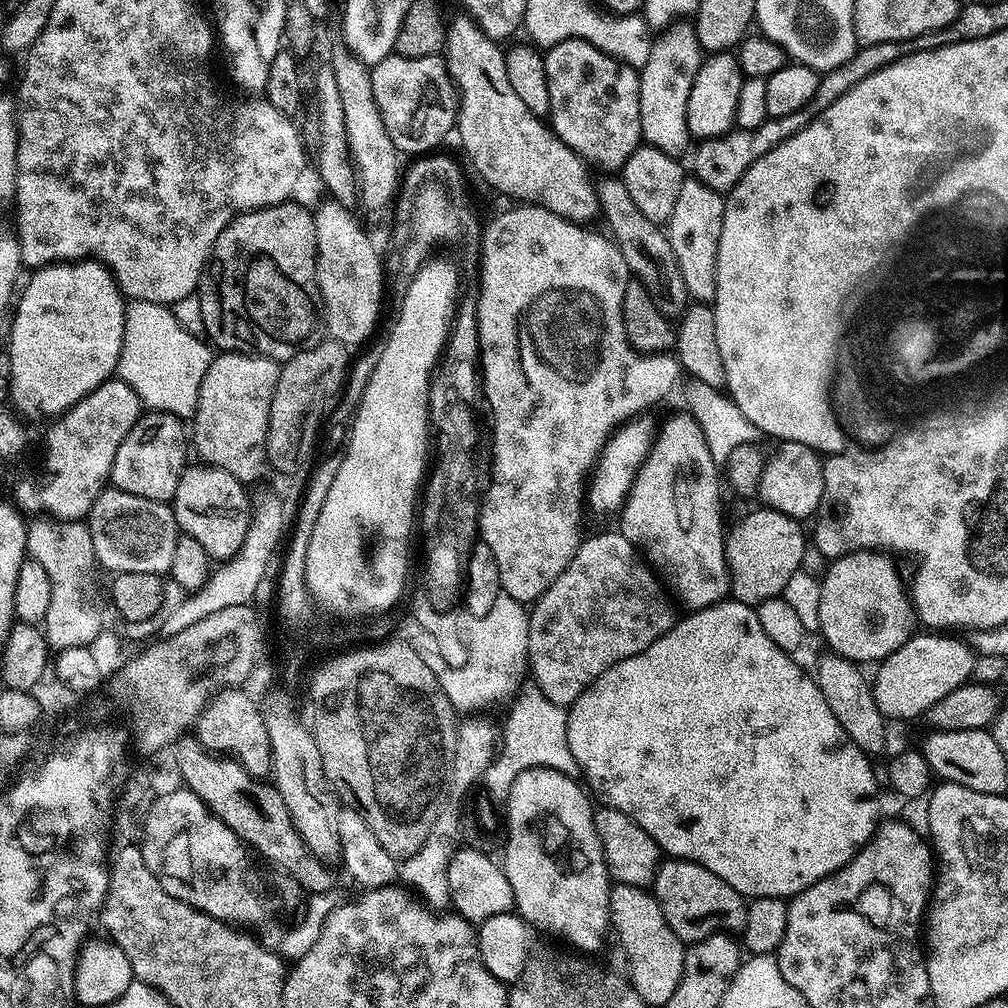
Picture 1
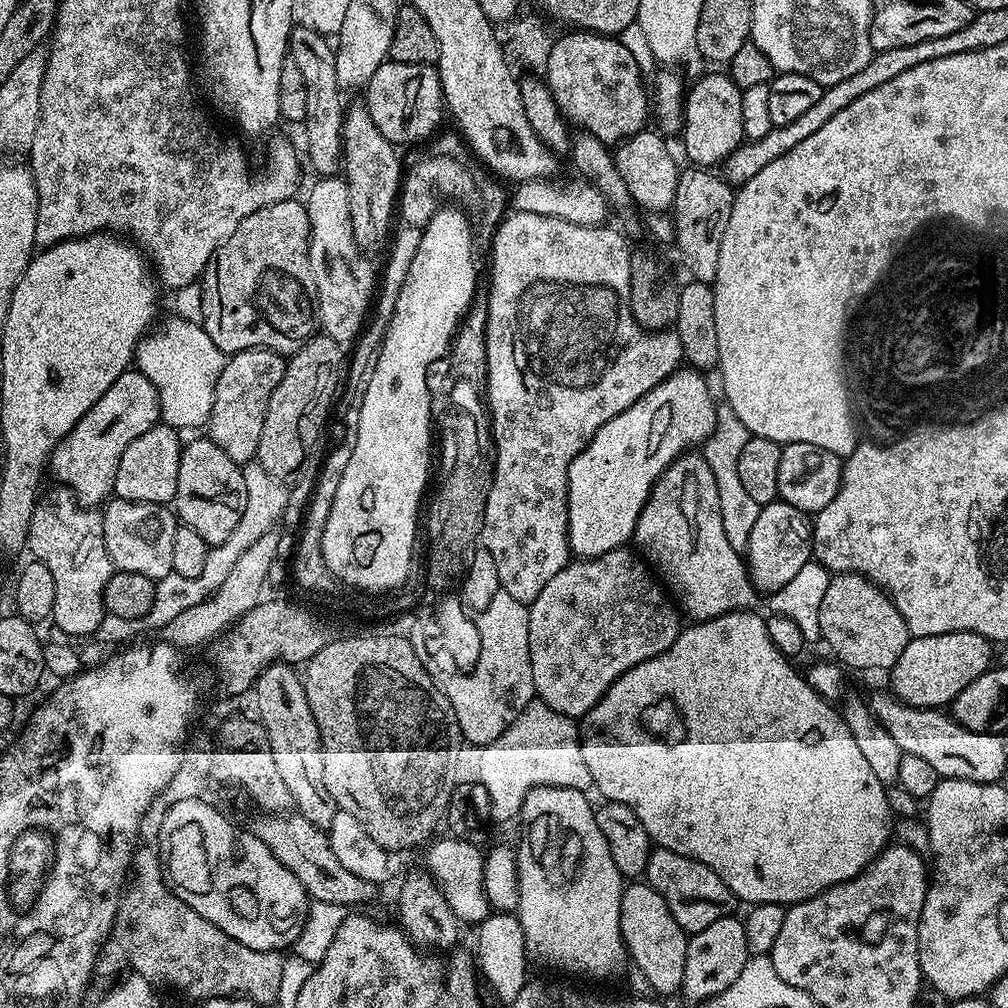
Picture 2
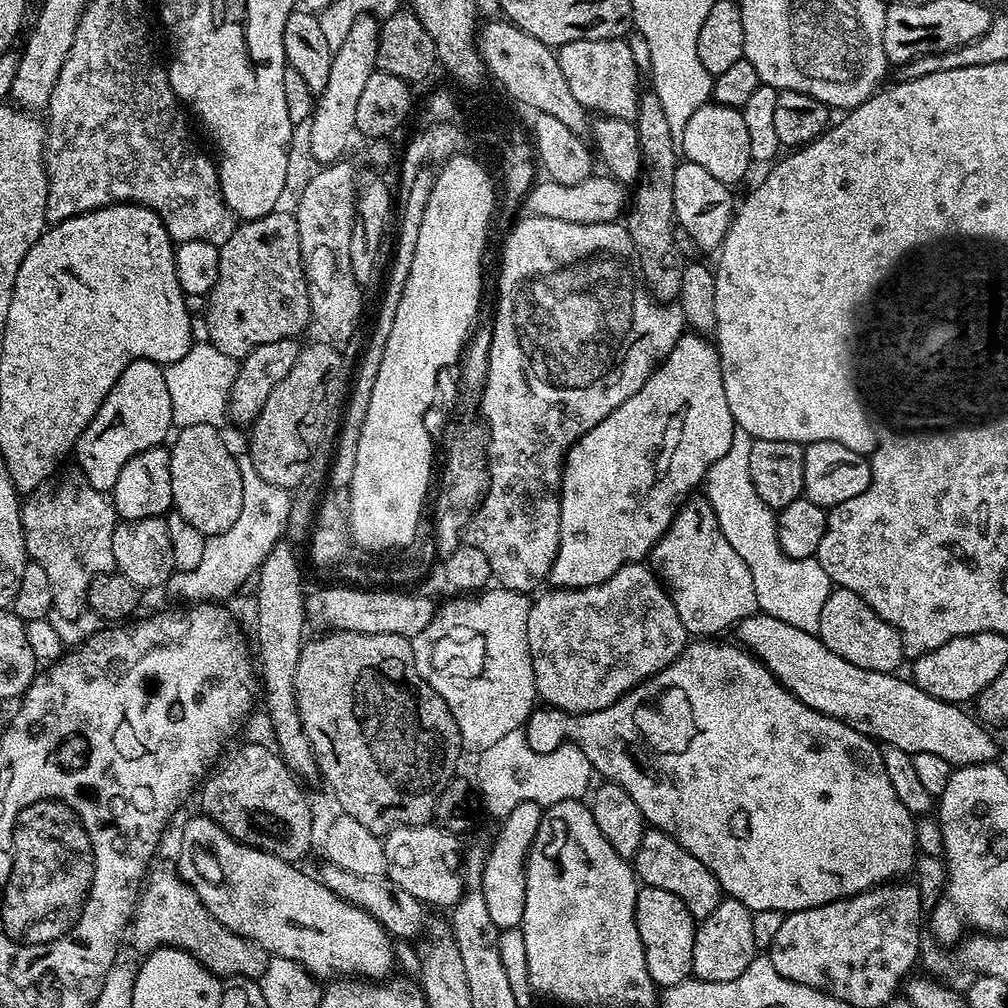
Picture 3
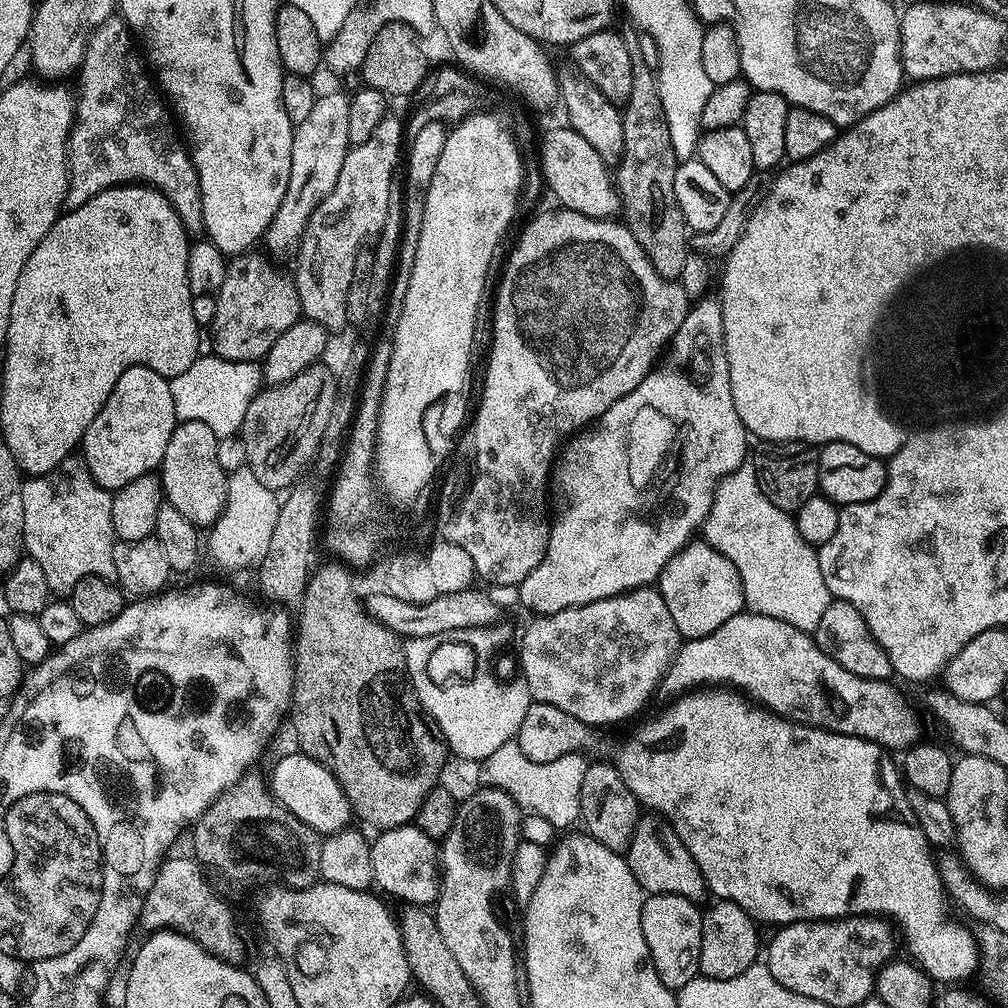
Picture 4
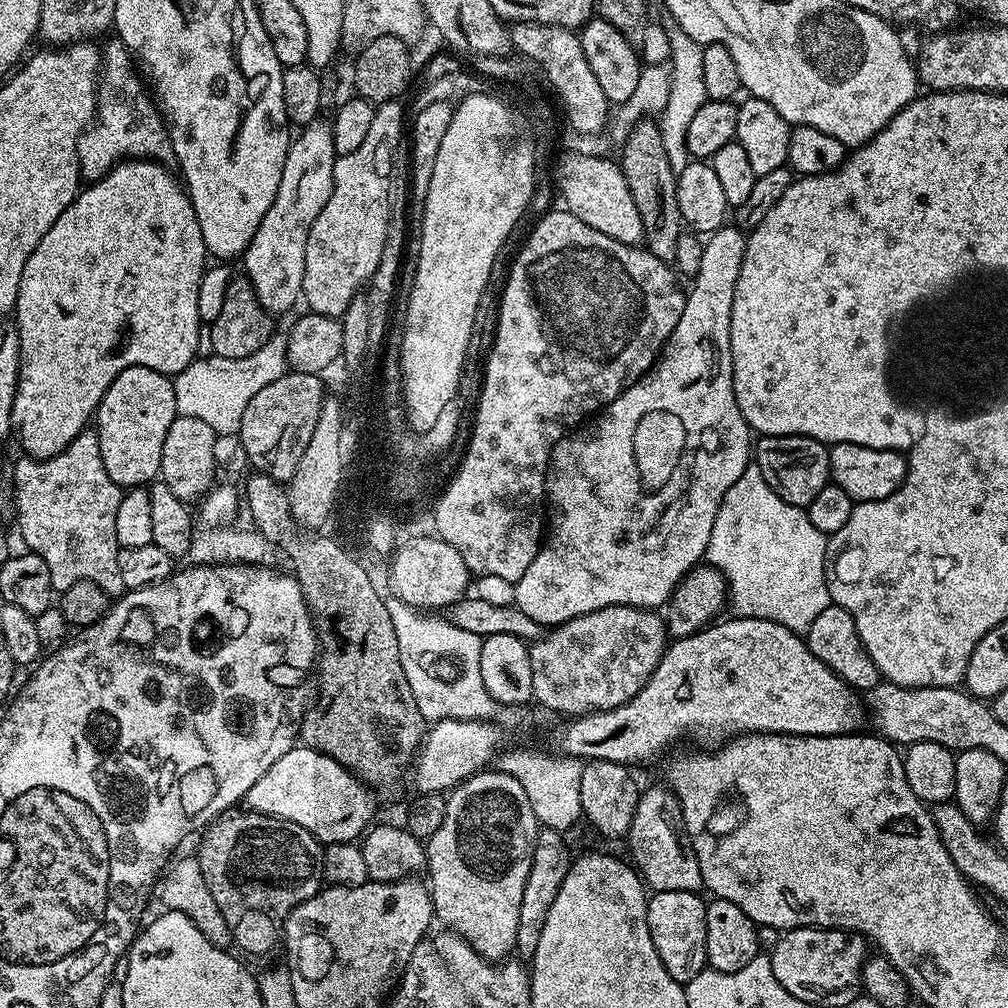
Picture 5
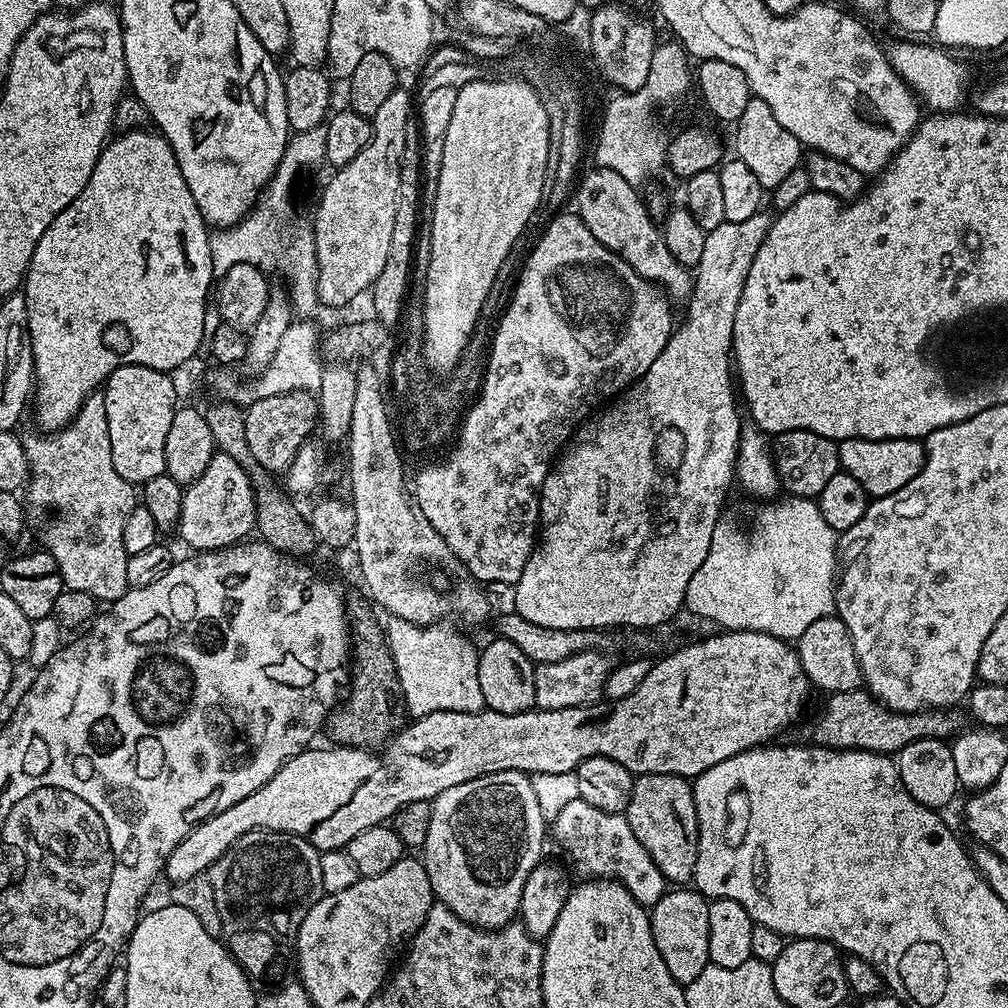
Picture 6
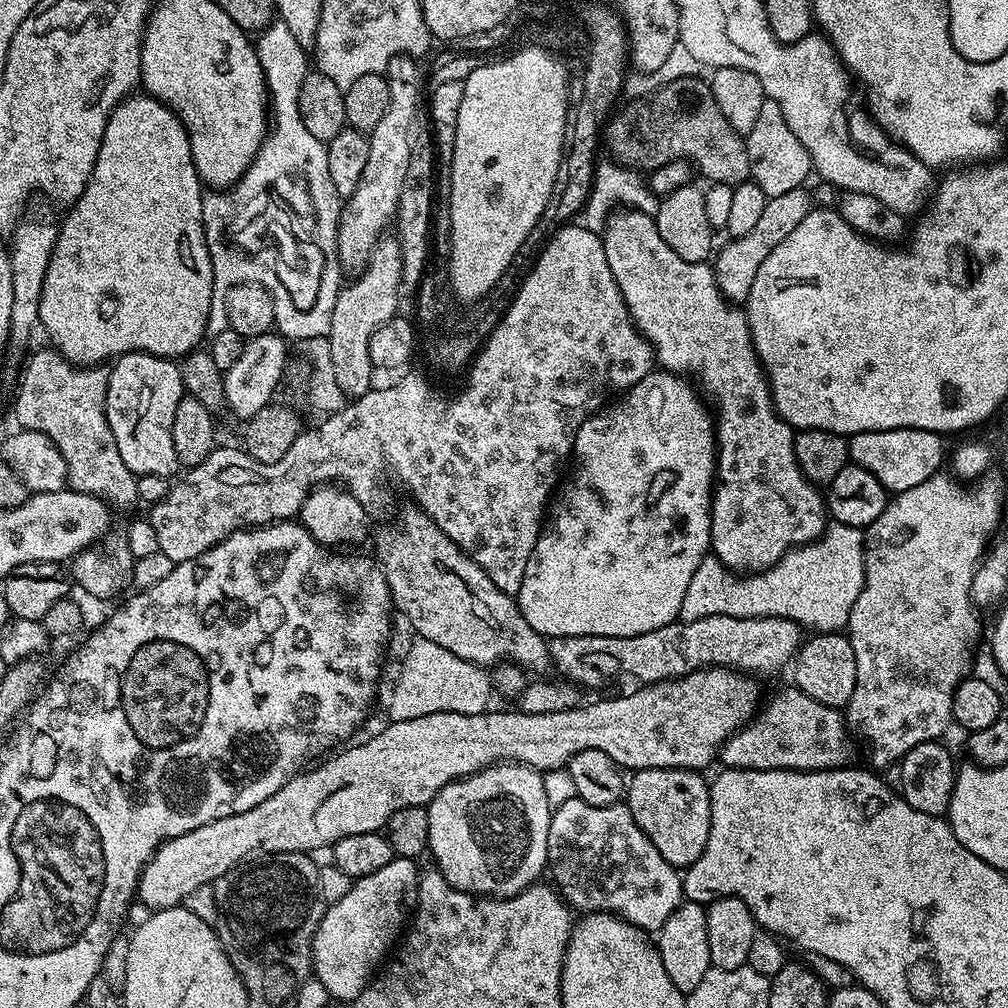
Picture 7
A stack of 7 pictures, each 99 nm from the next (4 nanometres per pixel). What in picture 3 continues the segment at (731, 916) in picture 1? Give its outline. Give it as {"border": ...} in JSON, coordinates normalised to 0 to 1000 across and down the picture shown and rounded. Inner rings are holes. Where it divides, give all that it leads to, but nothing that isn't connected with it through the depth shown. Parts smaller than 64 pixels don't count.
{"border":[[[644,820],[637,827],[637,835],[633,835],[629,850],[629,864],[636,878],[665,883],[665,887],[677,891],[688,911],[702,909],[714,898],[716,886],[712,871],[708,871],[708,867],[704,867],[704,863],[696,859],[688,847],[682,845],[674,835],[660,825],[654,825],[652,821]]]}

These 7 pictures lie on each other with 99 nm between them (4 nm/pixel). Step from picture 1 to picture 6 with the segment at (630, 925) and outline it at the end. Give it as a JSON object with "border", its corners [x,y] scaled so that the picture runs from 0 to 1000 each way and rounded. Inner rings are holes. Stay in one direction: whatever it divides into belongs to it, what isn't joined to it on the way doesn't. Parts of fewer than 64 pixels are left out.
{"border":[[[671,879],[660,884],[657,891],[645,901],[645,919],[649,927],[649,938],[653,938],[653,946],[657,946],[657,954],[661,954],[661,962],[676,978],[682,978],[696,966],[704,953],[704,903],[703,890],[697,889],[687,879]]]}

